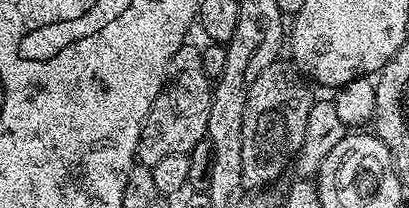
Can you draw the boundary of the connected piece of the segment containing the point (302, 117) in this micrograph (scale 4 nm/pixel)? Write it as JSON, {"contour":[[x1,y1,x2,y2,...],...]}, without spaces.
{"contour":[[276,61,265,65,257,81,253,81,253,89,249,89,249,101,245,101,245,129,241,129,241,173,243,182,248,188,263,189,292,166,295,154,301,149,301,141,305,141,305,125,309,125,309,109,313,102,312,88,294,62]]}

